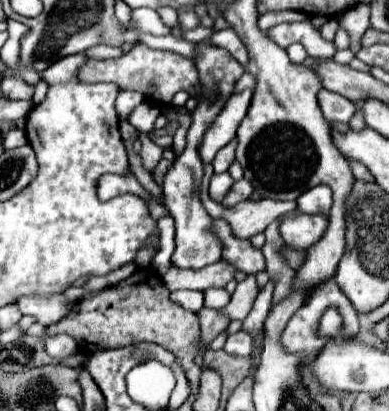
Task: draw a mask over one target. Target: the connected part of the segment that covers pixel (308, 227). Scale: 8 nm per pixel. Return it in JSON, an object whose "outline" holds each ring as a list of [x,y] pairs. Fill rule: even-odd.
{"outline":[[[299,214],[283,220],[281,236],[285,244],[297,252],[305,252],[313,244],[317,244],[329,226],[329,218],[323,214]]]}

